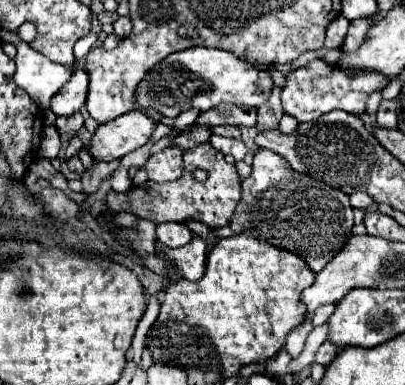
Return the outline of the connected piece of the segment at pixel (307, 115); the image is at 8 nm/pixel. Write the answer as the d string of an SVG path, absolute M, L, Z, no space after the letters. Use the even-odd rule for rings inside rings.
M322 58L310 60L306 66L296 68L288 78L286 86L282 90L282 106L284 112L298 122L308 122L316 120L326 112L332 110L344 110L350 114L364 114L366 108L366 96L374 90L384 90L388 86L388 78L380 72L370 72L370 70L342 70L338 64L330 64Z

